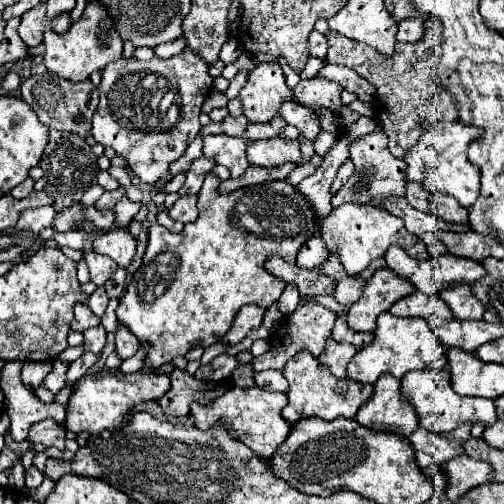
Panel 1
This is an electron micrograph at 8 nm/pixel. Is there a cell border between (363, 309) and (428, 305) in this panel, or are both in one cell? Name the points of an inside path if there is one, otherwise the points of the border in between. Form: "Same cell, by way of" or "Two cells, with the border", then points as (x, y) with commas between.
Two cells, with the border (390, 311), (390, 308), (398, 300), (400, 300), (400, 298), (405, 298), (406, 296), (413, 294), (415, 292), (415, 289)

